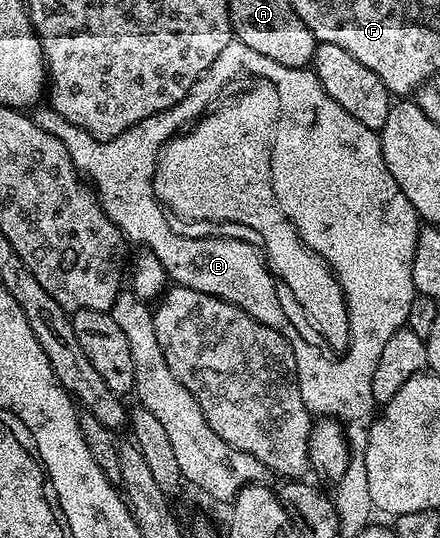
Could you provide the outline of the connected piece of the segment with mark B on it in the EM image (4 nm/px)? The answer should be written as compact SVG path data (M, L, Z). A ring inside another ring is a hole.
M235 39L225 47L222 55L218 55L218 59L214 59L204 76L196 80L192 90L177 105L142 119L142 123L109 141L94 139L94 135L62 119L62 115L50 107L33 108L30 116L34 123L38 123L38 127L42 127L42 131L50 131L50 135L62 139L62 147L70 151L70 159L76 164L77 170L90 182L97 201L104 208L104 214L124 232L129 242L137 241L147 252L158 255L165 273L175 284L234 303L255 321L266 327L275 327L288 340L290 347L296 351L300 390L308 412L321 418L335 418L344 426L351 449L349 466L354 483L354 473L360 473L360 468L364 466L368 430L378 413L374 399L374 370L378 367L378 359L386 343L399 329L407 326L410 303L414 303L418 296L412 268L422 222L416 216L410 199L402 195L402 187L394 183L390 167L386 167L379 132L358 123L350 111L342 111L342 107L338 107L338 103L326 95L322 83L311 68L282 67L282 63L274 63L274 59L258 55L258 51Z

